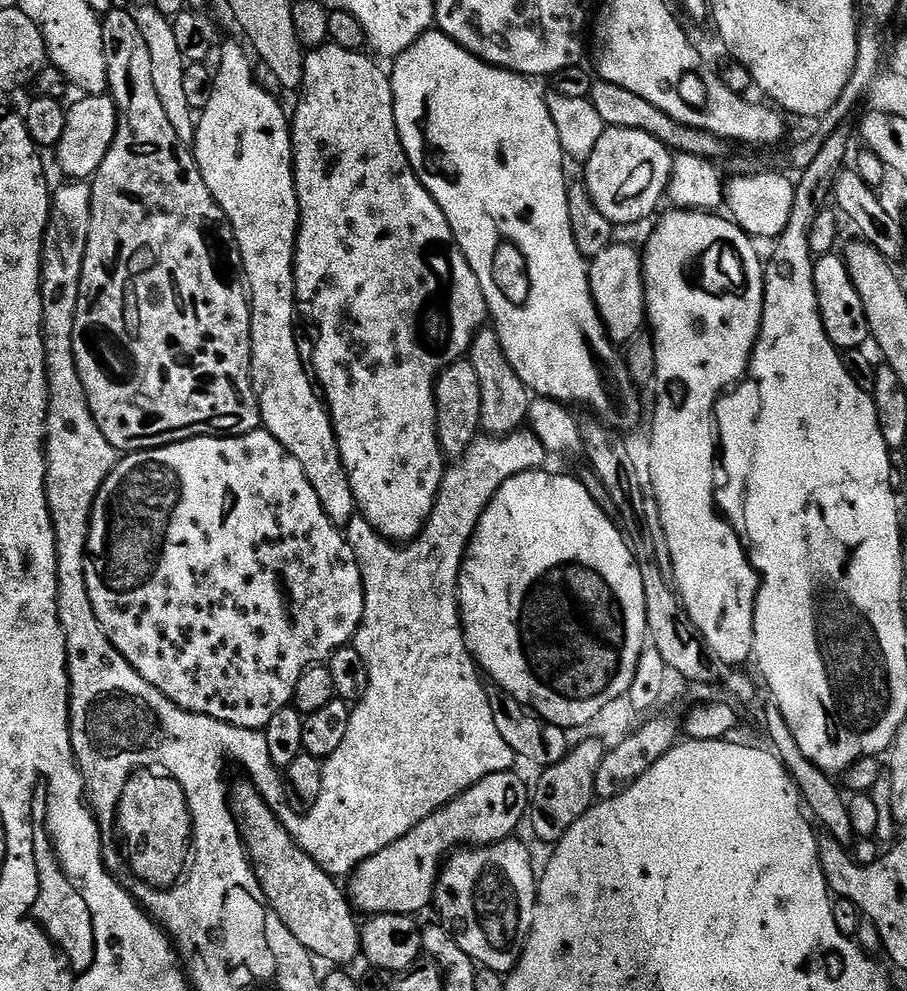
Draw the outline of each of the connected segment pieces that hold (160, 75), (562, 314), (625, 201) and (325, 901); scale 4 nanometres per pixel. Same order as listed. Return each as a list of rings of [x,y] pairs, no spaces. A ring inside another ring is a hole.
[[[148,2],[134,12],[138,22],[138,30],[142,30],[142,38],[146,38],[146,46],[150,49],[150,66],[154,70],[154,90],[158,90],[158,99],[162,102],[162,110],[166,110],[166,118],[170,118],[170,126],[174,126],[174,134],[184,144],[195,145],[197,117],[194,107],[186,100],[183,74],[186,67],[173,30],[173,21],[156,9],[155,3]]]
[[[429,30],[419,36],[401,56],[395,57],[393,64],[396,65],[390,68],[390,79],[394,98],[394,118],[404,152],[408,156],[410,166],[422,182],[422,186],[431,194],[434,202],[438,202],[442,214],[446,214],[446,222],[450,222],[450,230],[466,262],[470,262],[482,286],[482,294],[488,303],[491,323],[496,323],[494,325],[496,337],[502,342],[502,350],[510,366],[514,366],[514,374],[522,378],[529,393],[537,397],[556,400],[567,406],[589,404],[597,412],[593,413],[604,424],[621,434],[628,434],[631,428],[636,428],[640,424],[640,415],[644,412],[644,404],[640,401],[642,392],[632,381],[627,359],[622,355],[621,349],[608,337],[608,331],[604,329],[604,324],[600,321],[600,315],[592,297],[592,284],[588,281],[590,264],[578,250],[578,242],[574,242],[574,230],[570,226],[570,206],[568,205],[570,184],[569,181],[564,181],[566,157],[562,150],[562,142],[558,138],[558,126],[554,126],[554,118],[548,109],[546,96],[543,96],[532,85],[535,83],[529,77],[520,76],[517,72],[508,72],[504,68],[495,68],[493,64],[479,60],[474,53],[458,46],[449,36],[445,36],[439,30]]]
[[[605,127],[594,154],[586,161],[588,173],[582,176],[582,180],[588,185],[594,206],[602,210],[613,226],[636,224],[659,206],[660,199],[665,199],[668,184],[673,181],[672,156],[661,140],[642,130]]]
[[[251,782],[240,784],[230,796],[234,815],[240,825],[240,835],[255,867],[264,900],[272,903],[271,911],[302,942],[302,946],[313,957],[329,960],[332,966],[348,966],[355,956],[361,955],[360,930],[356,924],[357,913],[349,897],[339,888],[337,881],[329,876],[296,844],[296,839],[287,832],[286,826],[276,812],[260,796]]]

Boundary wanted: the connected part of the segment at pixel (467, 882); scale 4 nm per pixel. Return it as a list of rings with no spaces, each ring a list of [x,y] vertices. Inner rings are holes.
[[[509,838],[487,846],[468,846],[449,855],[436,884],[434,908],[440,911],[439,919],[452,933],[455,947],[461,948],[479,967],[508,974],[516,967],[524,952],[523,945],[532,933],[537,899],[538,868],[536,872],[527,846]]]

